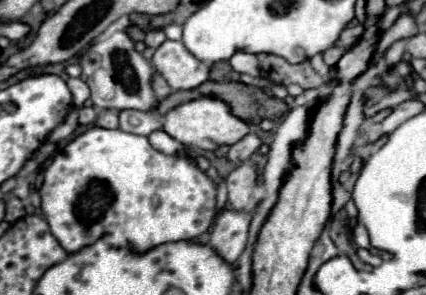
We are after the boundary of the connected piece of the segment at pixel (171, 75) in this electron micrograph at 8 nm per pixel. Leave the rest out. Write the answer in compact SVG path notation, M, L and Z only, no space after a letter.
M166 40L152 56L152 68L172 90L192 90L208 80L210 66L194 58L182 42Z

